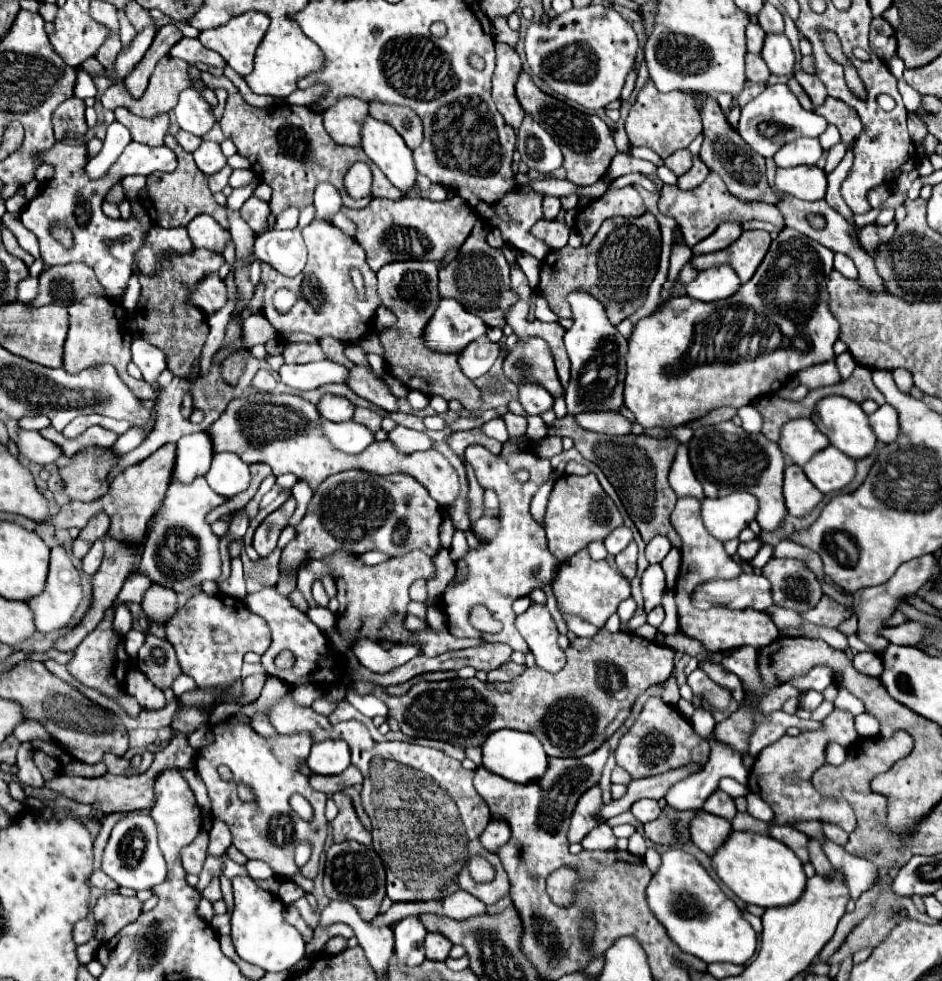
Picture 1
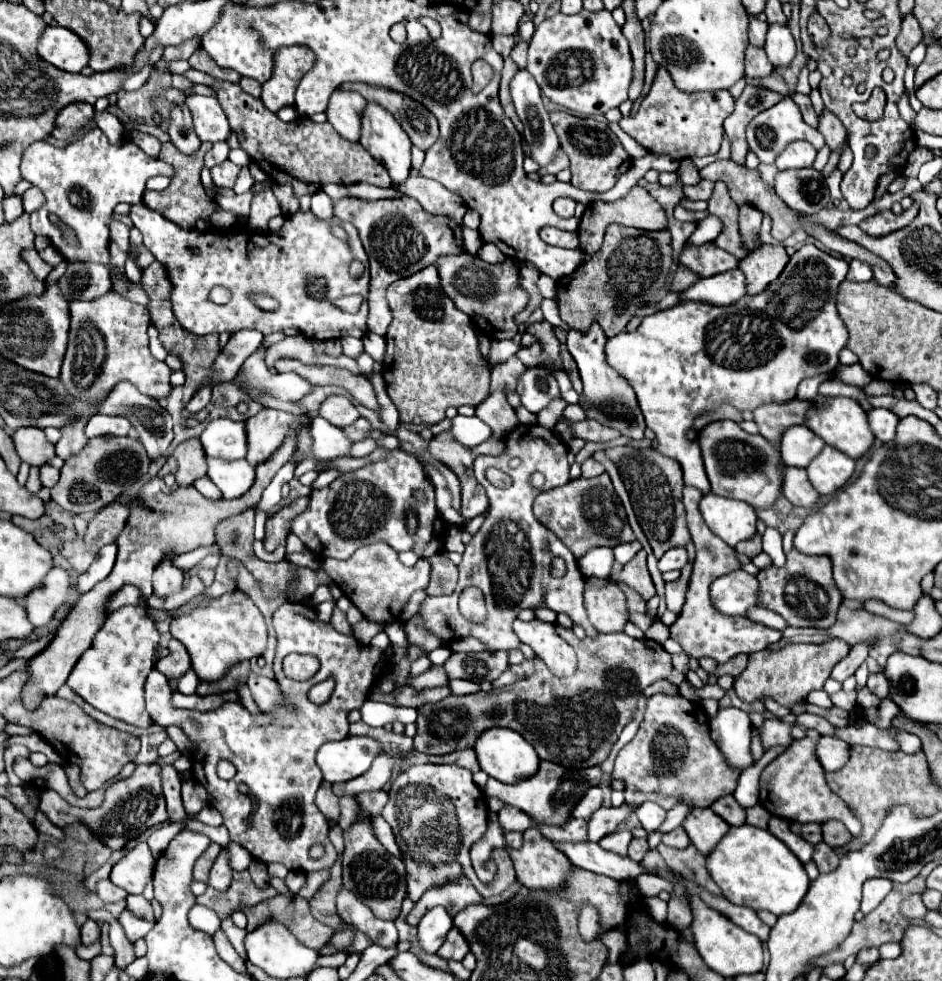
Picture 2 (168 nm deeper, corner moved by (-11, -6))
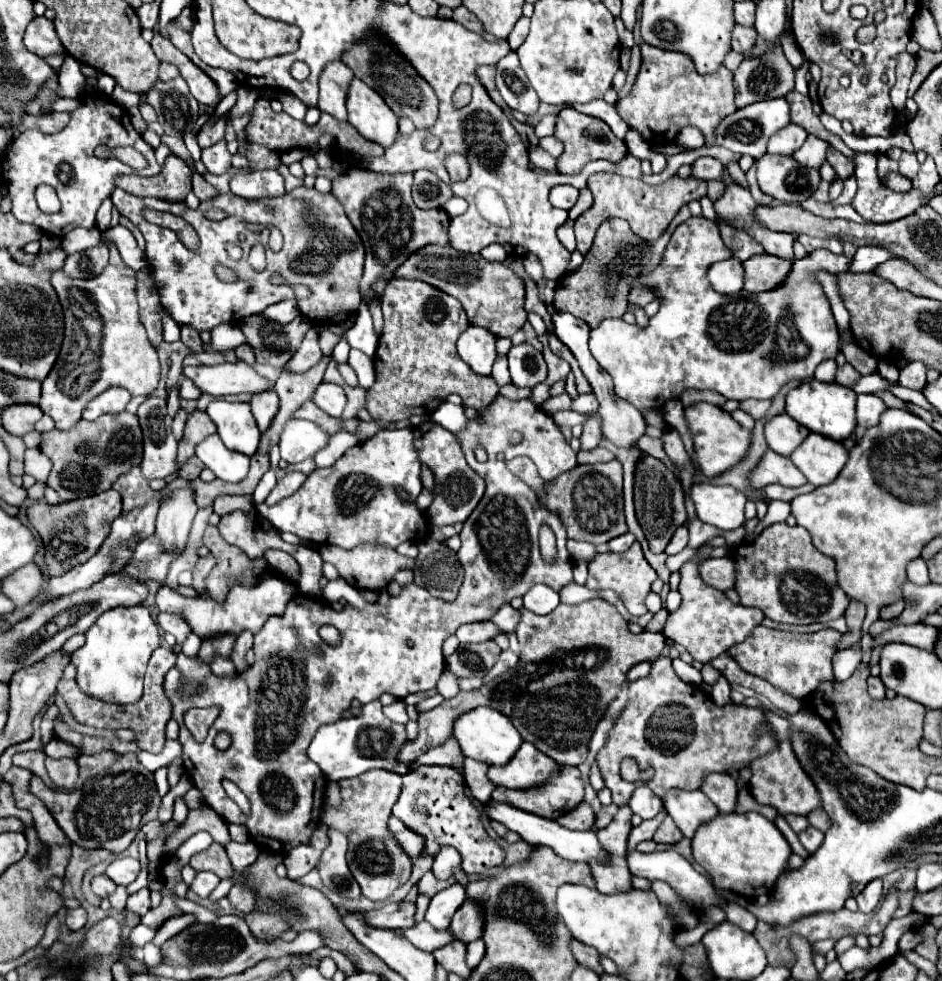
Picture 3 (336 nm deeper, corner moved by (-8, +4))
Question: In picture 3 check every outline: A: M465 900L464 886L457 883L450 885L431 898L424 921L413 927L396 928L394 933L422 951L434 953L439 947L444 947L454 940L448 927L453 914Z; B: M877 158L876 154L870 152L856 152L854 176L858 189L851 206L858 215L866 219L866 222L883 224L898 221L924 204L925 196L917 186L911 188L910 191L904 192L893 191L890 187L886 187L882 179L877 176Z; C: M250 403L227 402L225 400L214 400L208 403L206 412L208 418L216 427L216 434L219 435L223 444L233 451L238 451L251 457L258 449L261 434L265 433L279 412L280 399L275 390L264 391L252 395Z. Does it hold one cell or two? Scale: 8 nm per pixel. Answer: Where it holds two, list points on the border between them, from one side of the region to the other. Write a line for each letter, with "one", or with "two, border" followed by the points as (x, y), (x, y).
A: two, border (424, 921), (426, 920), (437, 930), (447, 930)
B: one
C: two, border (249, 403), (251, 414), (260, 434)

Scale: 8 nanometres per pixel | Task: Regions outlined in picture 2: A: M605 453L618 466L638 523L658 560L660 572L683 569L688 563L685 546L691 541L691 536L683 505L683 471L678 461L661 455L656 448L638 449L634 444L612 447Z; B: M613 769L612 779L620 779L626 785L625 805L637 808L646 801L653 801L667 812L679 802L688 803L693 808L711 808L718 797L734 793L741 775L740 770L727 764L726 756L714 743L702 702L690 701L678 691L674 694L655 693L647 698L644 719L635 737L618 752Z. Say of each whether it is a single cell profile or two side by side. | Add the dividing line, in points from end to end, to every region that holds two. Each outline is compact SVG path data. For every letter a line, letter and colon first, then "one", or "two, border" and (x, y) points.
A: two, border (684, 547), (675, 546), (670, 548), (659, 560)
B: one

